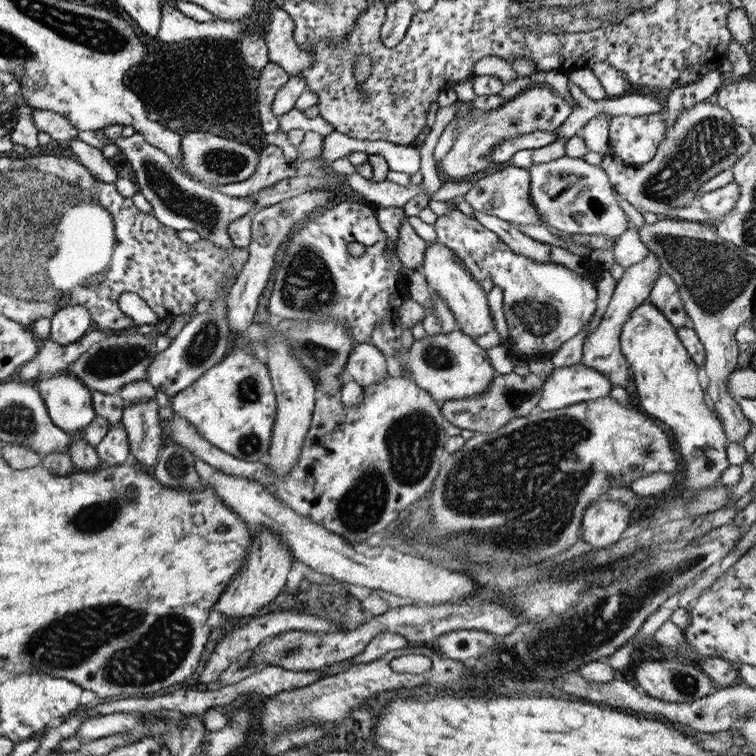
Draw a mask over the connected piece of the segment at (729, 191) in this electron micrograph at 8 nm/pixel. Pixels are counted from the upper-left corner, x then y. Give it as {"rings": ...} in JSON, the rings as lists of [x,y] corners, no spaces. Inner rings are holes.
{"rings":[[[727,184],[717,190],[703,193],[697,204],[705,210],[710,219],[705,220],[705,224],[713,224],[721,220],[737,202],[740,192],[737,184]]]}

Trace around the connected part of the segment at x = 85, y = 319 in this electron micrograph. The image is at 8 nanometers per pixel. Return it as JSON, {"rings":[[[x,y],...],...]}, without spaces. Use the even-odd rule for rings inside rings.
{"rings":[[[80,304],[67,305],[50,316],[50,334],[55,344],[68,345],[77,342],[87,328],[93,326],[88,310]]]}

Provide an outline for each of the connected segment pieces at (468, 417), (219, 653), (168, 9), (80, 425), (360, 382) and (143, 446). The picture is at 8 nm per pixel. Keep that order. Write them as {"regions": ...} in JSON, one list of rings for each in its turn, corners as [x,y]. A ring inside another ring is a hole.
{"regions":[[[[513,371],[509,374],[495,373],[495,378],[481,396],[463,400],[445,400],[440,406],[440,413],[448,424],[459,429],[469,430],[472,433],[494,432],[508,424],[511,419],[524,417],[535,411],[541,398],[541,386],[543,382],[535,374],[519,376]]],[[[279,610],[277,612],[272,612],[267,615],[262,615],[261,617],[257,617],[255,619],[251,619],[249,623],[245,625],[233,629],[230,634],[222,637],[219,643],[214,646],[213,651],[207,661],[205,661],[205,665],[201,673],[198,674],[197,686],[198,688],[205,688],[206,684],[215,682],[219,675],[222,674],[223,671],[229,671],[232,667],[235,666],[243,656],[251,652],[254,648],[257,648],[262,641],[269,638],[270,636],[275,636],[280,632],[286,630],[298,630],[298,631],[311,631],[311,632],[327,632],[328,626],[330,625],[329,619],[325,617],[319,617],[310,614],[299,614],[299,613],[291,613],[290,611]]],[[[161,5],[161,23],[156,37],[163,43],[209,37],[233,40],[233,38],[240,39],[249,30],[251,26],[247,26],[243,21],[229,22],[215,18],[211,22],[197,23],[175,7]]],[[[55,374],[32,381],[41,396],[50,421],[67,434],[85,428],[93,416],[90,390],[69,374]]],[[[371,342],[354,344],[346,362],[346,379],[361,388],[369,388],[388,376],[384,357]]],[[[141,400],[123,408],[120,422],[127,434],[128,461],[150,470],[161,448],[161,428],[155,400]]]]}

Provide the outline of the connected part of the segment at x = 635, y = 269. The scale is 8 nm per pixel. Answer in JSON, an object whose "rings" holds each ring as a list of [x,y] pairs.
{"rings":[[[648,254],[637,264],[632,264],[624,268],[621,279],[616,282],[614,291],[609,299],[608,305],[599,320],[599,324],[584,339],[582,343],[581,365],[595,369],[603,374],[613,386],[626,388],[628,384],[629,372],[628,364],[621,354],[619,346],[619,335],[623,323],[628,319],[629,313],[649,296],[652,284],[657,278],[660,266],[654,254]]]}

